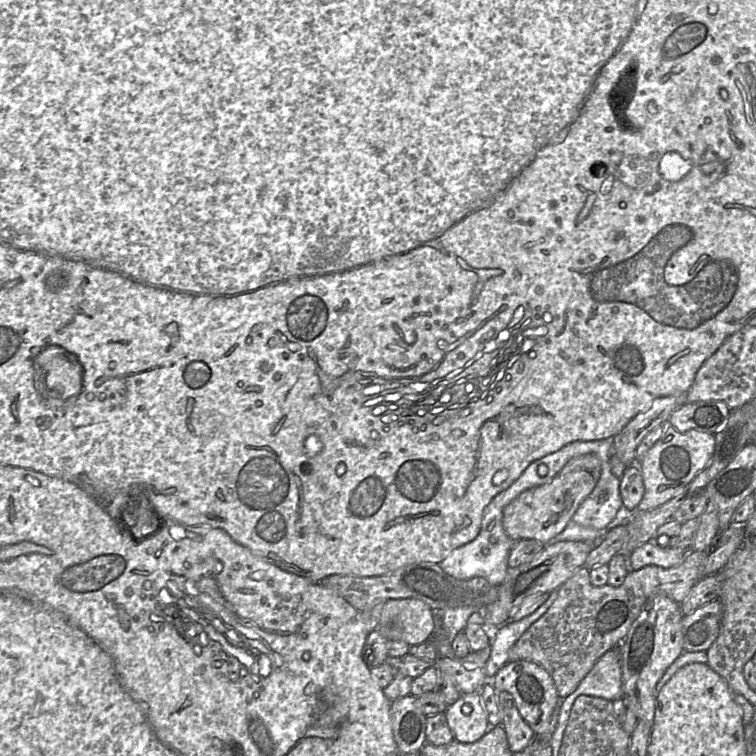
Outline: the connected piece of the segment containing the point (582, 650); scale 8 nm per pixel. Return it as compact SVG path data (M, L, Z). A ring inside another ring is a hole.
M694 551L681 564L672 568L648 565L636 571L630 570L624 583L619 587L613 587L609 584L592 585L590 569L581 567L559 587L557 599L544 615L534 622L510 648L509 662L529 661L538 664L553 679L559 697L566 698L577 689L601 656L613 648L619 648L632 623L651 596L664 594L680 604L692 587L704 577L705 560L705 551Z

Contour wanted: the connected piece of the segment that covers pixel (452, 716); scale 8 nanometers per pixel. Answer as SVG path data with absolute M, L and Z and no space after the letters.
M481 692L461 694L445 715L454 740L461 743L480 740L490 728Z

